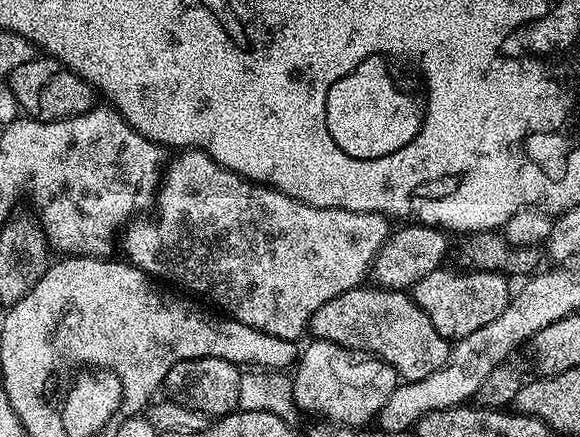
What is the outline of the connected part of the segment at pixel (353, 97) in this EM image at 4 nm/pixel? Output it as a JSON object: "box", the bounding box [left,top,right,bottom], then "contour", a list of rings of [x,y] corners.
{"box":[326,55,421,159],"contour":[[[382,55],[370,56],[330,87],[326,101],[327,127],[334,143],[351,158],[378,159],[393,154],[412,141],[421,127],[421,100],[398,89],[387,64]]]}

